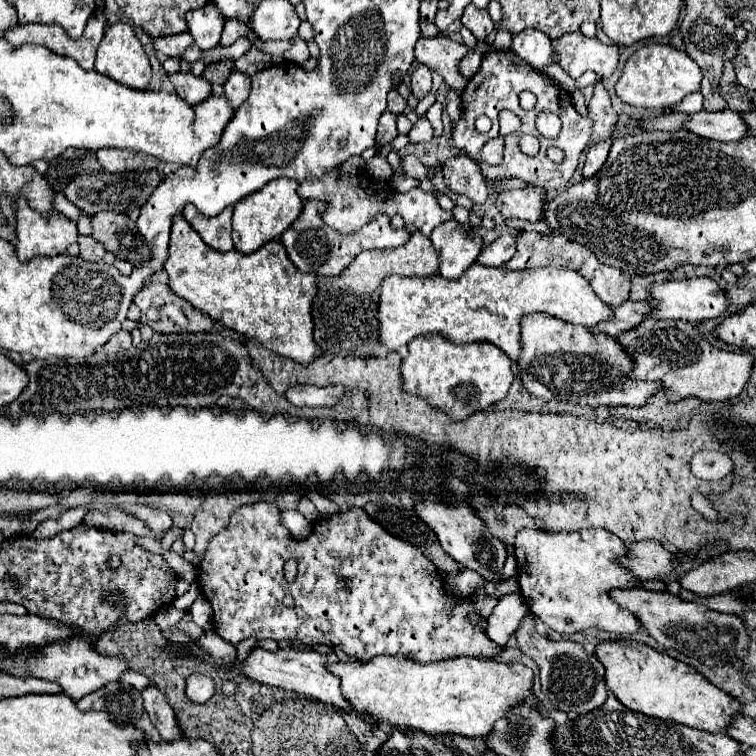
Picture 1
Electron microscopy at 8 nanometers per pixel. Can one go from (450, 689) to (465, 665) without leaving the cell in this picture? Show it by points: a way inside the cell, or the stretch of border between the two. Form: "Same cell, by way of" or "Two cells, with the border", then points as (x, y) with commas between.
Same cell, by way of (453, 690)

